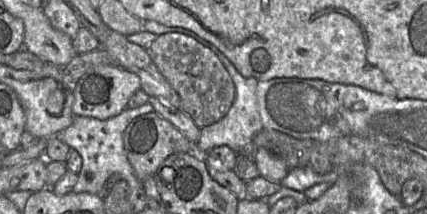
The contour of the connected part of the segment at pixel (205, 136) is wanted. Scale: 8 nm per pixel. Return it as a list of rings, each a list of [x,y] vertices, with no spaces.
[[[153,20],[142,21],[142,24],[143,29],[156,35],[176,32],[192,37],[197,42],[210,49],[219,58],[234,82],[236,96],[228,113],[218,122],[202,128],[198,141],[196,143],[193,143],[194,149],[197,151],[198,155],[206,155],[212,148],[226,145],[234,150],[238,155],[247,157],[250,157],[252,155],[253,158],[253,137],[257,132],[264,128],[261,122],[260,114],[258,112],[258,104],[256,98],[256,88],[259,81],[253,77],[244,77],[217,47],[189,29],[175,26],[166,26]]]

